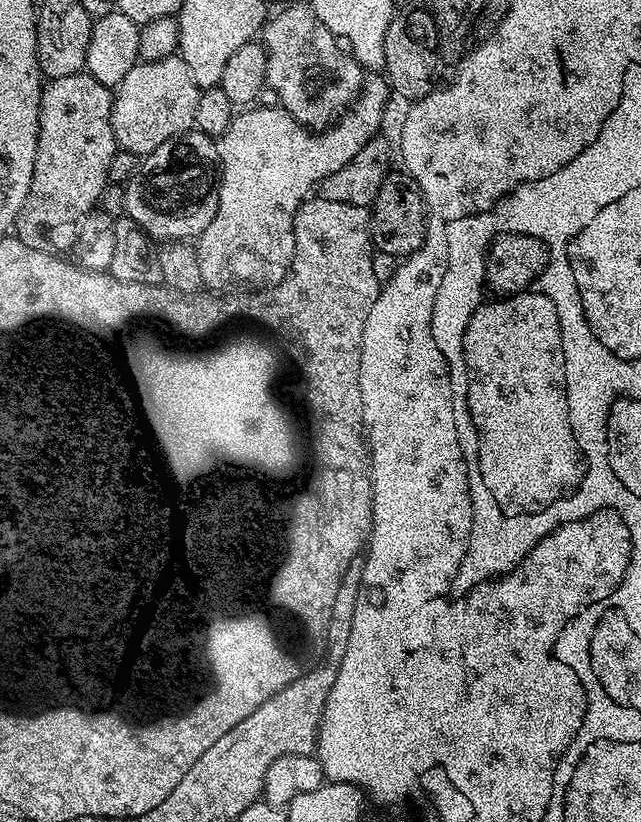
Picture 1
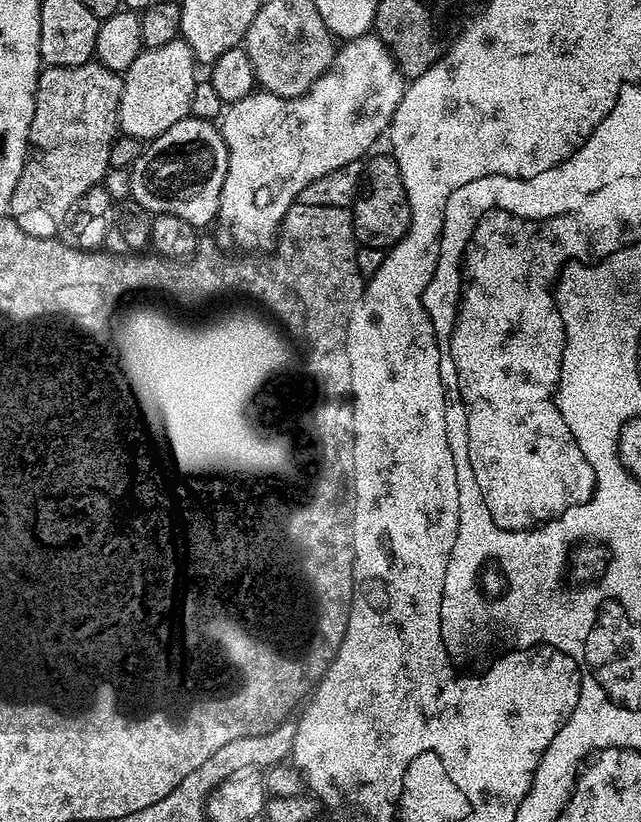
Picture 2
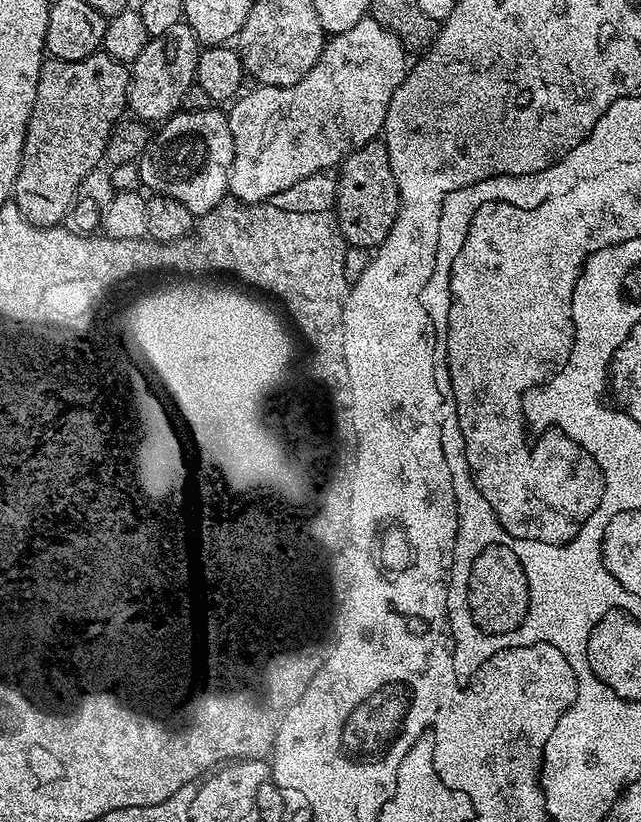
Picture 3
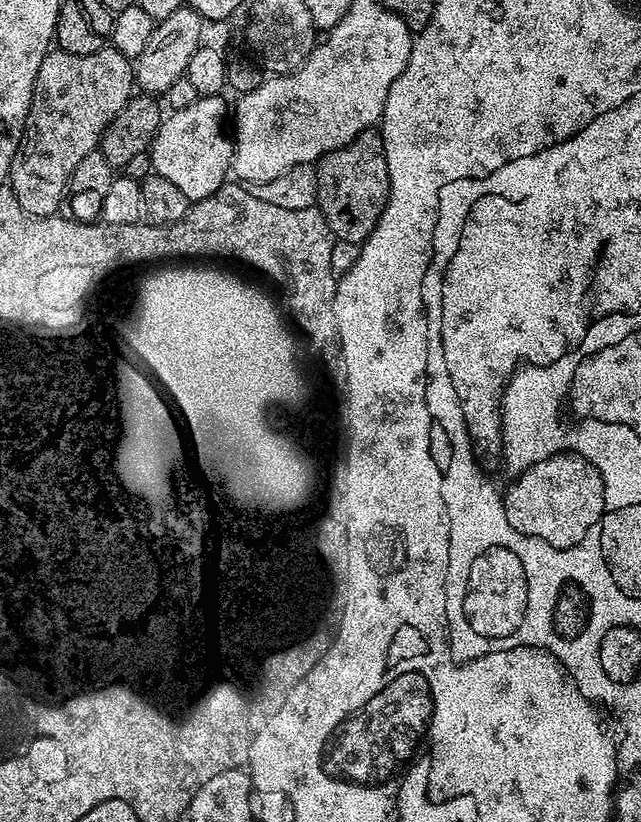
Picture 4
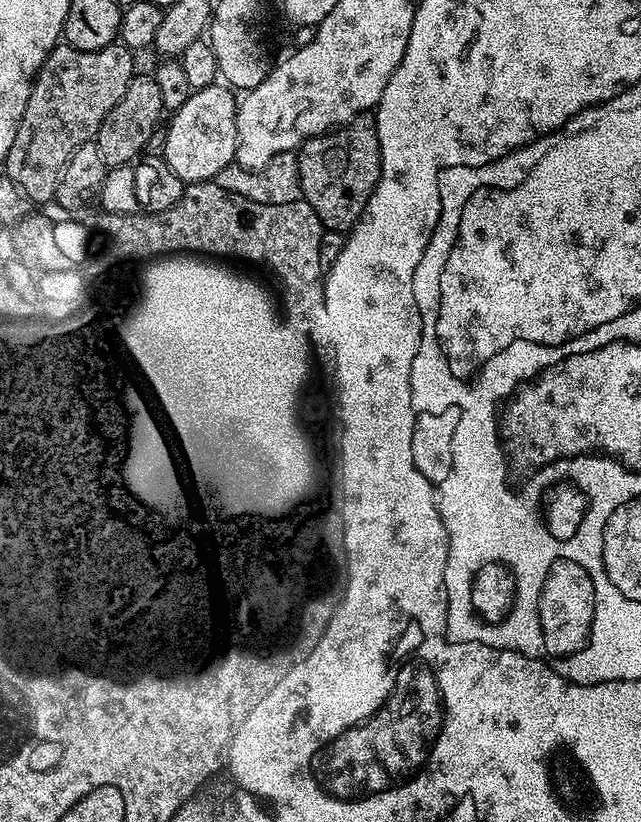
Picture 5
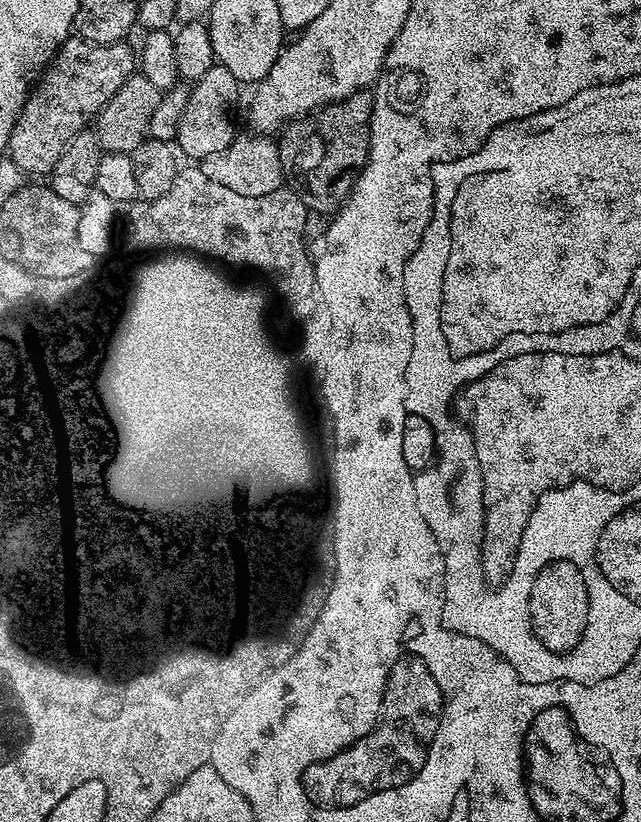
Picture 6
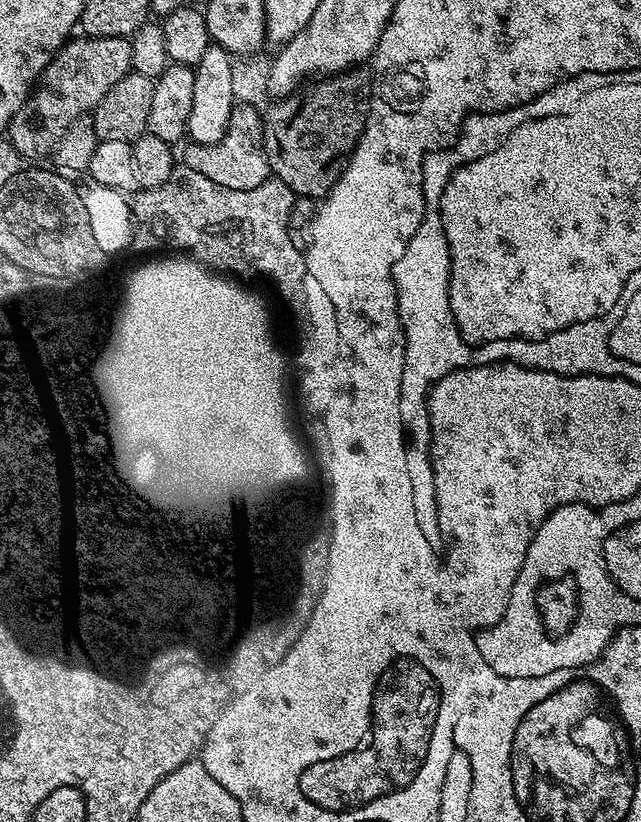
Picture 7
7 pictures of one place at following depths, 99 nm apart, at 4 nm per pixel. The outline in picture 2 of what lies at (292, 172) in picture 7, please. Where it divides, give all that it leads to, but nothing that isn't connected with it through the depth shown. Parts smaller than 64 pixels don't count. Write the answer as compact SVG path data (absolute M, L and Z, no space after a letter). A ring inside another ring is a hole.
M388 154L375 156L367 161L363 169L360 192L356 195L350 211L356 227L357 241L363 247L365 244L368 248L387 250L393 248L407 234L412 215L410 202L406 198L406 186L395 160Z

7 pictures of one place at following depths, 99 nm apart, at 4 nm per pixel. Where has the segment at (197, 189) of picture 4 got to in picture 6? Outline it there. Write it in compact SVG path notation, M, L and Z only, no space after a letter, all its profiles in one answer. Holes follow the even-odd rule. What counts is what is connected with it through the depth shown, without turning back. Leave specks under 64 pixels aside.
M219 62L202 78L191 85L188 93L186 114L182 114L182 122L178 126L175 143L179 151L189 156L189 161L199 162L208 156L218 154L230 146L234 129L232 129L232 107L236 104L236 95L242 90L234 74ZM184 151L184 152L183 152Z

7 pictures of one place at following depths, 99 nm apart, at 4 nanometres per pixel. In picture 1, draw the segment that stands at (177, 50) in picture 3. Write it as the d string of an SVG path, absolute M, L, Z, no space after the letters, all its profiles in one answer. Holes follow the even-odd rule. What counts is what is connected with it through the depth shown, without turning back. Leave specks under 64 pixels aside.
M179 55L158 62L138 62L114 92L112 129L117 145L143 158L158 150L162 142L189 131L194 125L194 110L198 110L201 91Z

